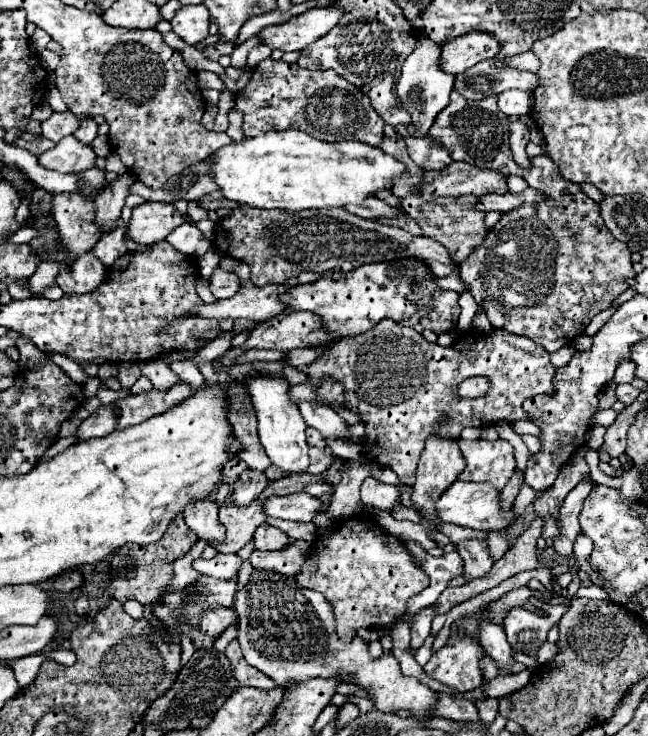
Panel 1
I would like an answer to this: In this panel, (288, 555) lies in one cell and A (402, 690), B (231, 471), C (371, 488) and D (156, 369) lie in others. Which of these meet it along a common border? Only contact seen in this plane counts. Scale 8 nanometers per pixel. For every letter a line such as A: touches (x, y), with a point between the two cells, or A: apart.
A: touches (274, 571)
B: apart
C: apart
D: apart

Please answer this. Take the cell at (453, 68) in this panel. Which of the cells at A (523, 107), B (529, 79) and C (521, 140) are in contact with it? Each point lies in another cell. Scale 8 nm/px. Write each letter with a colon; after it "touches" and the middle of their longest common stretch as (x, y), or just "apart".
A: apart
B: touches (475, 64)
C: apart

